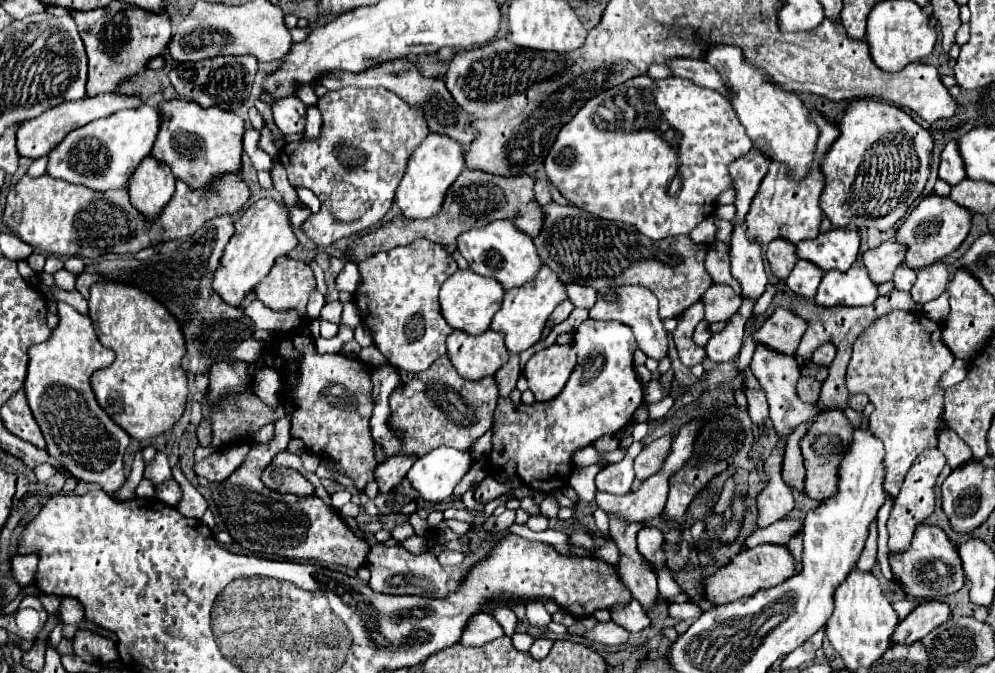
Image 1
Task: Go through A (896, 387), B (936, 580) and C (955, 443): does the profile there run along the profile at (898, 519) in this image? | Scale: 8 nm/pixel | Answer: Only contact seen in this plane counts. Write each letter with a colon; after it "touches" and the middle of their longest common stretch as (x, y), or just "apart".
A: touches (910, 468)
B: touches (910, 540)
C: touches (942, 454)

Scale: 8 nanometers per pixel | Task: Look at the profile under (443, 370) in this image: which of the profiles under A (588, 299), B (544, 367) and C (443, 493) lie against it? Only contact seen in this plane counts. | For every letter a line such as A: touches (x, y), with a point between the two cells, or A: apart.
A: apart
B: apart
C: touches (444, 445)

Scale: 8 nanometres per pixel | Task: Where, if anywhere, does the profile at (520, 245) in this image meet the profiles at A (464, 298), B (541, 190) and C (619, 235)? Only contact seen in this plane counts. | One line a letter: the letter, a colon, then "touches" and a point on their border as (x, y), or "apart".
A: touches (488, 277)
B: apart
C: touches (537, 252)

